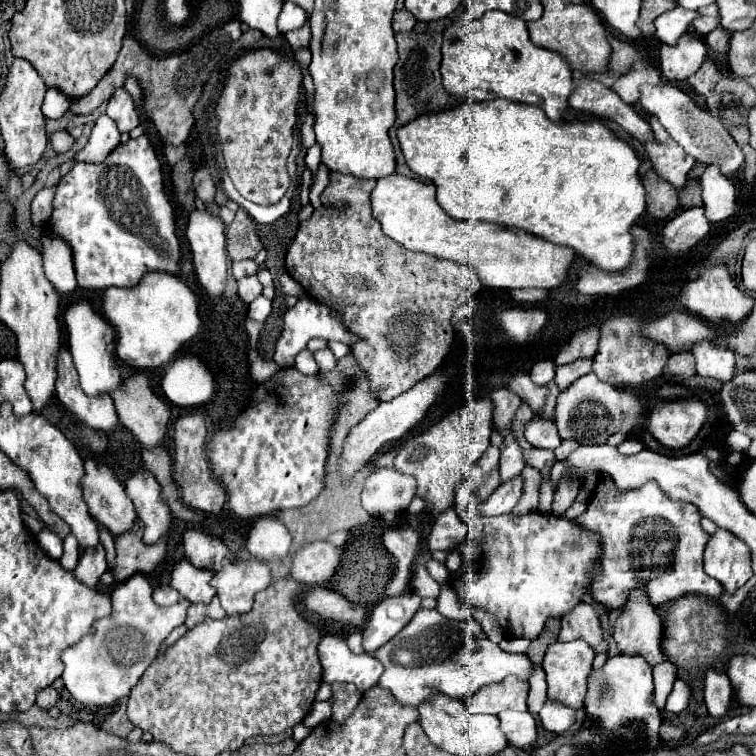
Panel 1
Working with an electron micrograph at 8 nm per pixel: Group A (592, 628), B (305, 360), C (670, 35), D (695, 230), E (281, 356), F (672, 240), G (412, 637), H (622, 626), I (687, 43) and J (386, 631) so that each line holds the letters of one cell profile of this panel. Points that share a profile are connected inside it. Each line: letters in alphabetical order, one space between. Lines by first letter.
A
B
C
D F
E
G
H
I
J

